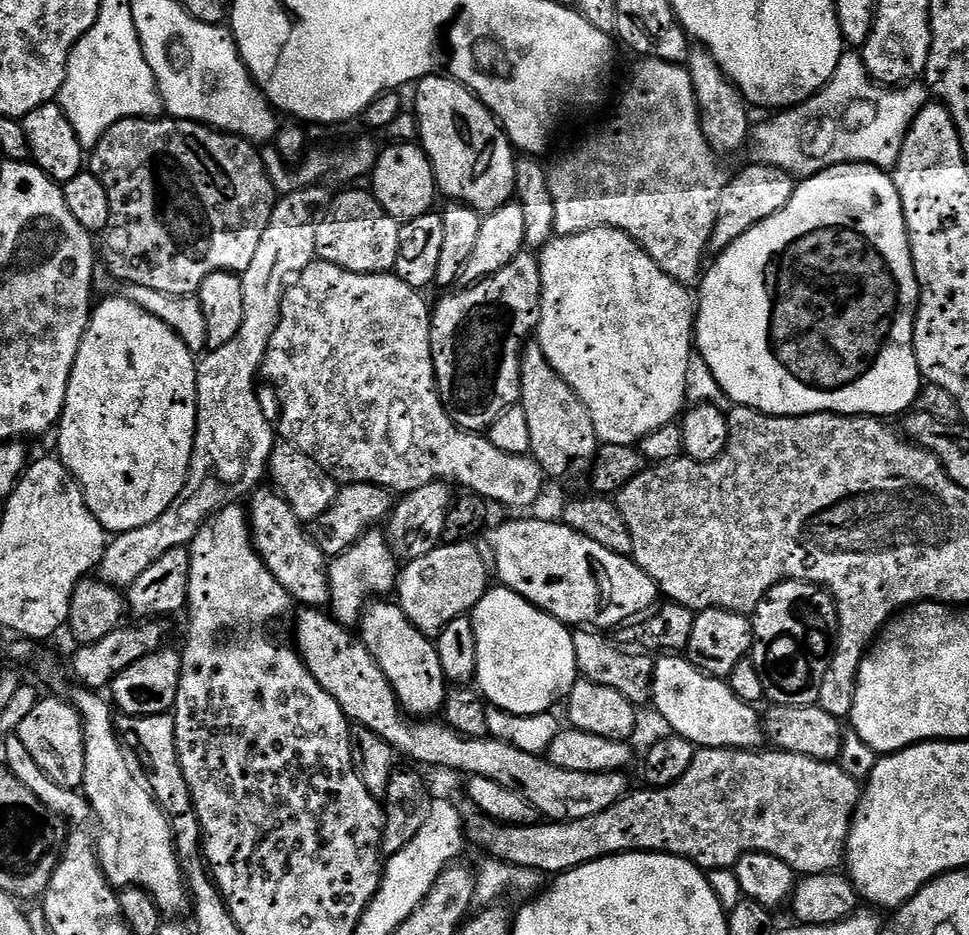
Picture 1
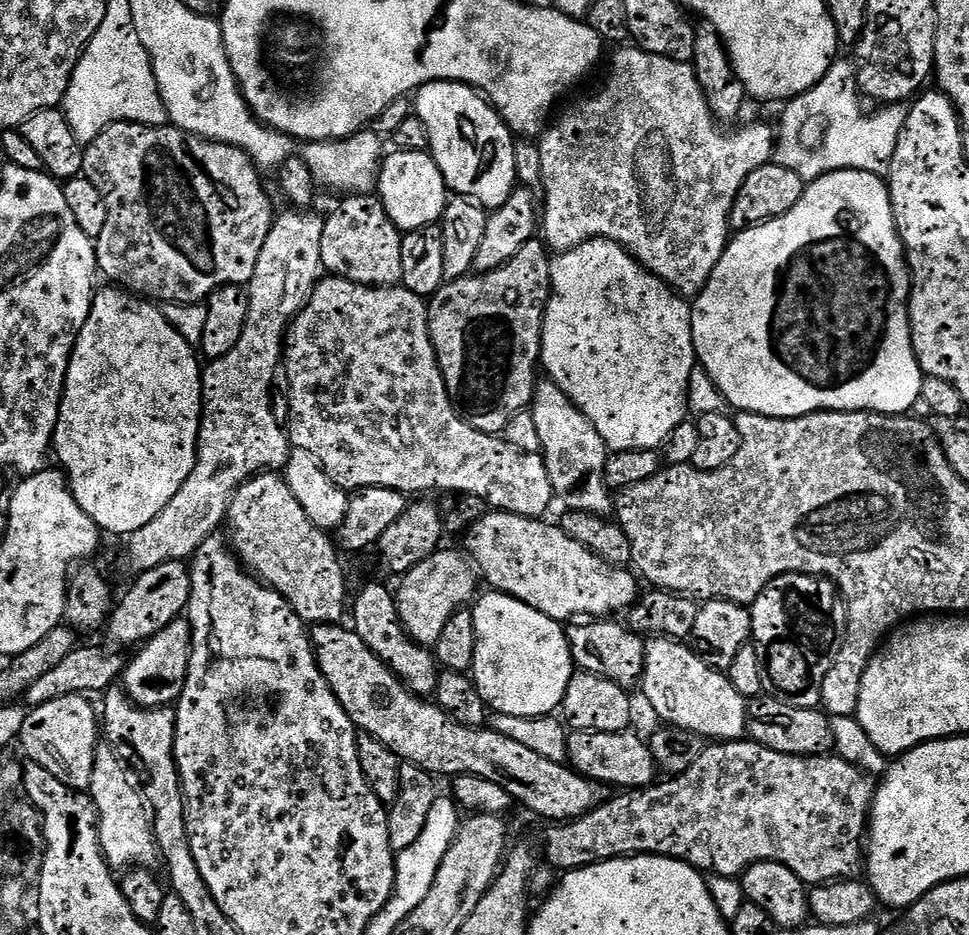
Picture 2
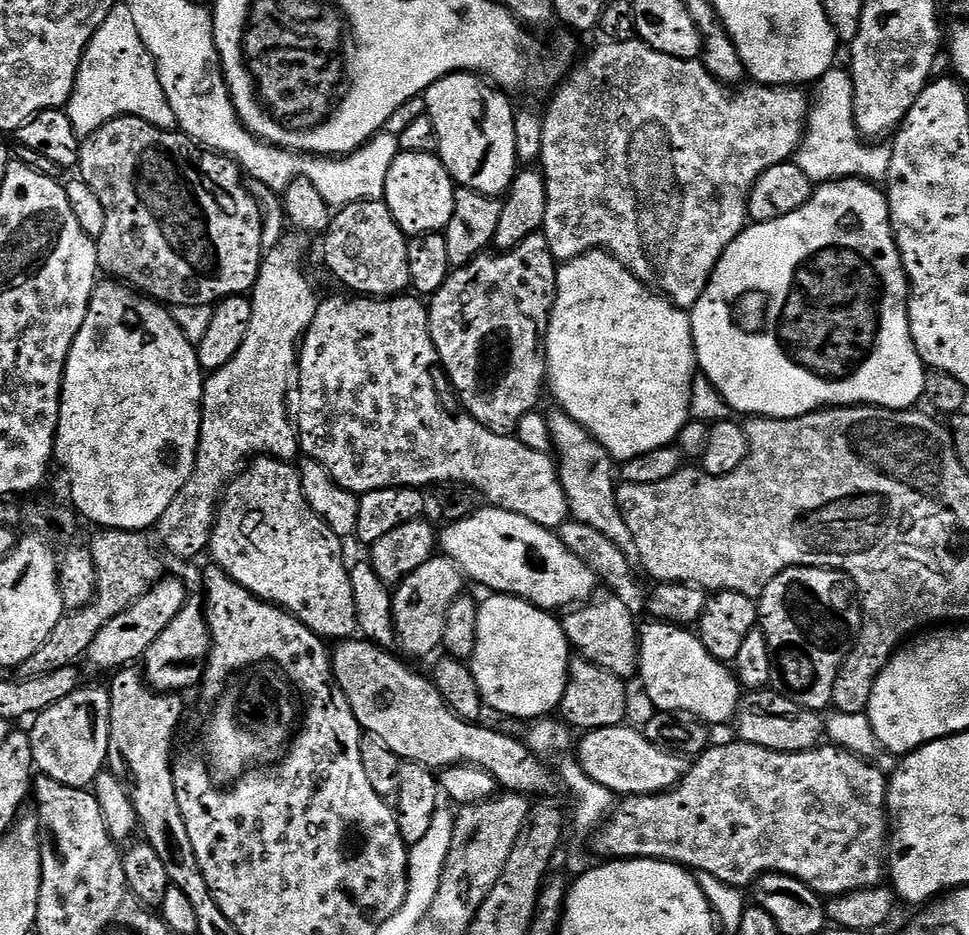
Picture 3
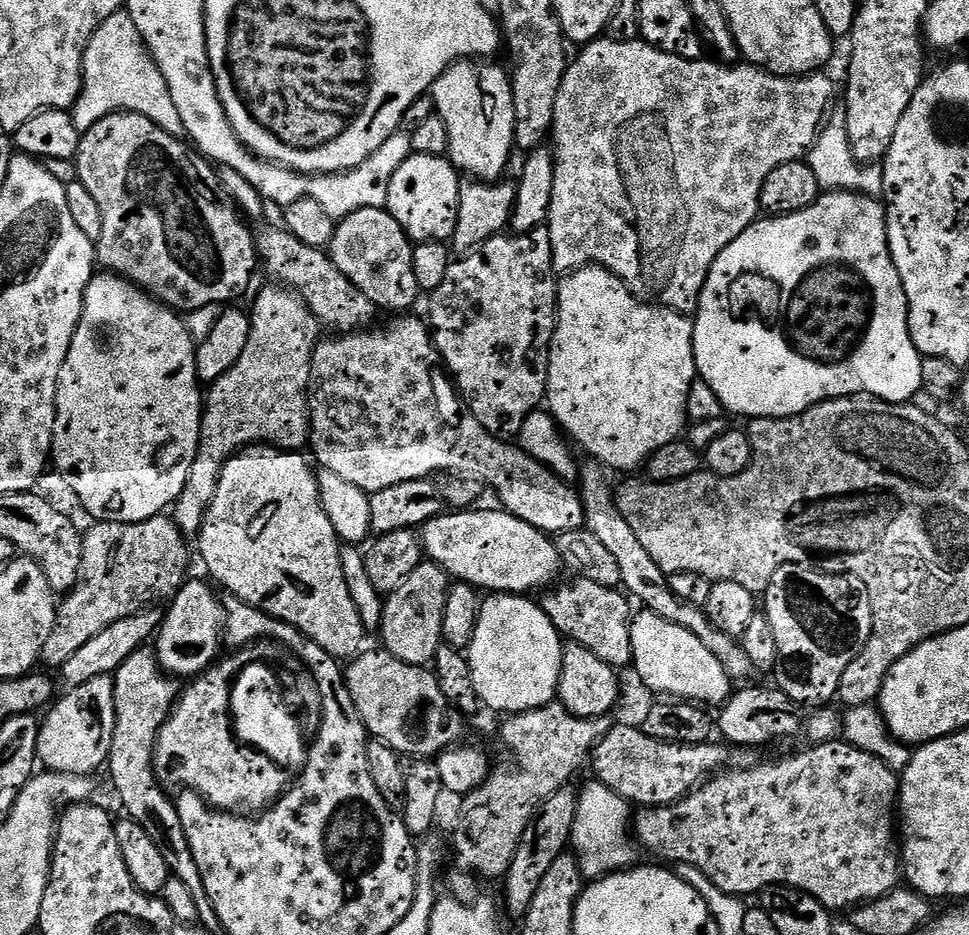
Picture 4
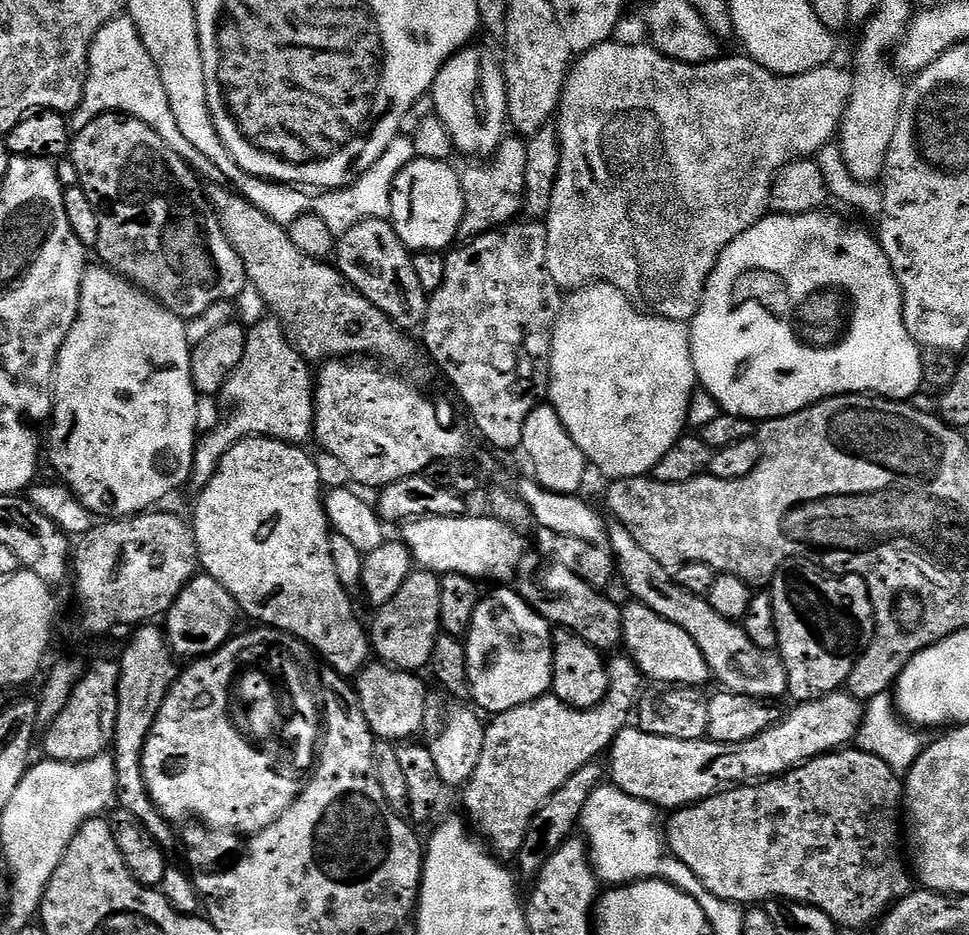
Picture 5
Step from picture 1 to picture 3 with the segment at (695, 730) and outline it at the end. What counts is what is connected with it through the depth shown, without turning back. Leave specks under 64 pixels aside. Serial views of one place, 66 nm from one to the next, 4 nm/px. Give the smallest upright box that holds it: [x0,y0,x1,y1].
[638,622,742,726]

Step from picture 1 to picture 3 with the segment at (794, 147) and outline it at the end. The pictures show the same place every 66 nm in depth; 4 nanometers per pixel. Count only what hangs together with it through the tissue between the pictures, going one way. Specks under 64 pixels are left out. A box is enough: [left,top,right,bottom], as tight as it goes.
[794,66,891,185]

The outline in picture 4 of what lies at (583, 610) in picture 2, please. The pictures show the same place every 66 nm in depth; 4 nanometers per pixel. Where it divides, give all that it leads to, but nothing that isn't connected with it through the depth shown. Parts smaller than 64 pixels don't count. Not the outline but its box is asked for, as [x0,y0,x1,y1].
[422,510,562,594]

